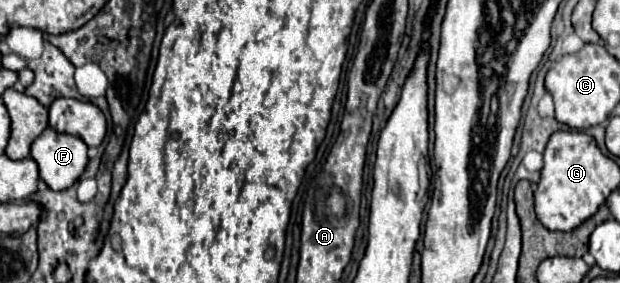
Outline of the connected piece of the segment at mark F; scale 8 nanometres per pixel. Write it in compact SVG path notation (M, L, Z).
M46 128L30 148L32 160L38 164L40 178L52 190L70 188L88 164L88 146L72 134L60 134Z

